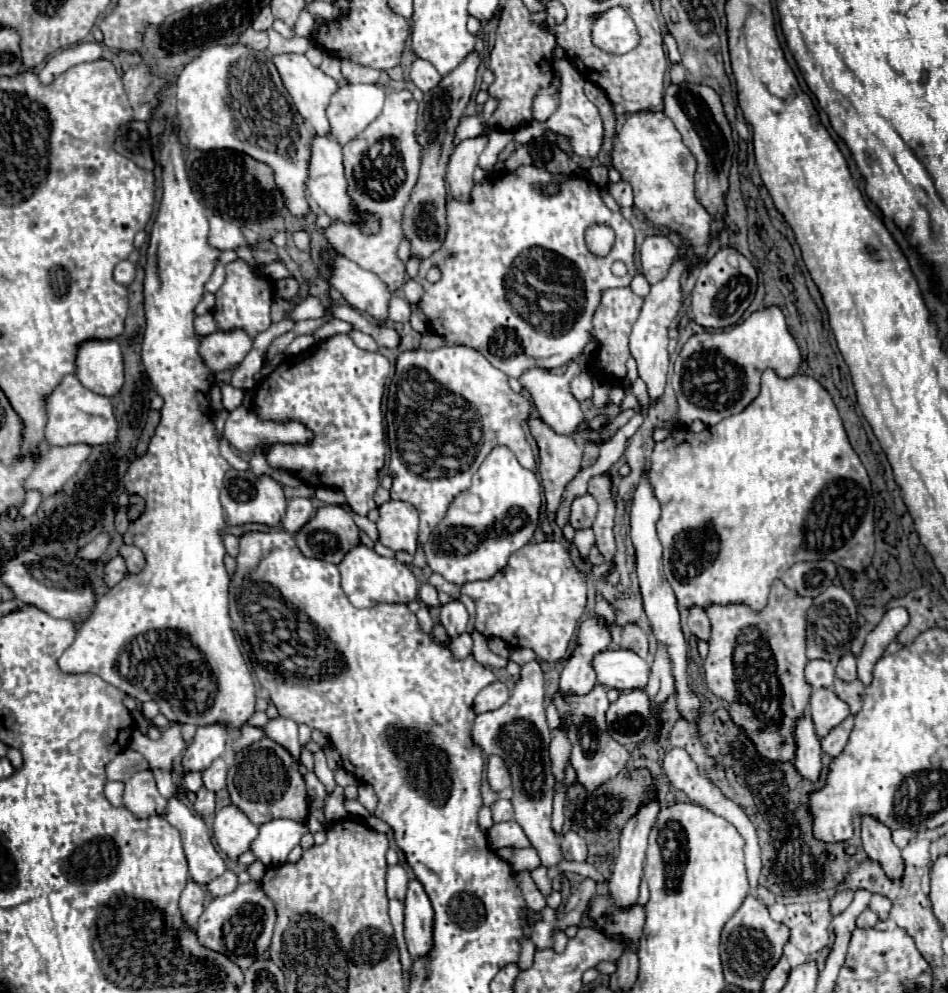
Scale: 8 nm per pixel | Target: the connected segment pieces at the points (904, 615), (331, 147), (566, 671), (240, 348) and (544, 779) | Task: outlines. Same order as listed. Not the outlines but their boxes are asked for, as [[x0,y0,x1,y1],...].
[[857,608,909,686],[307,134,377,232],[561,616,613,694],[199,330,253,372],[473,662,563,866]]

